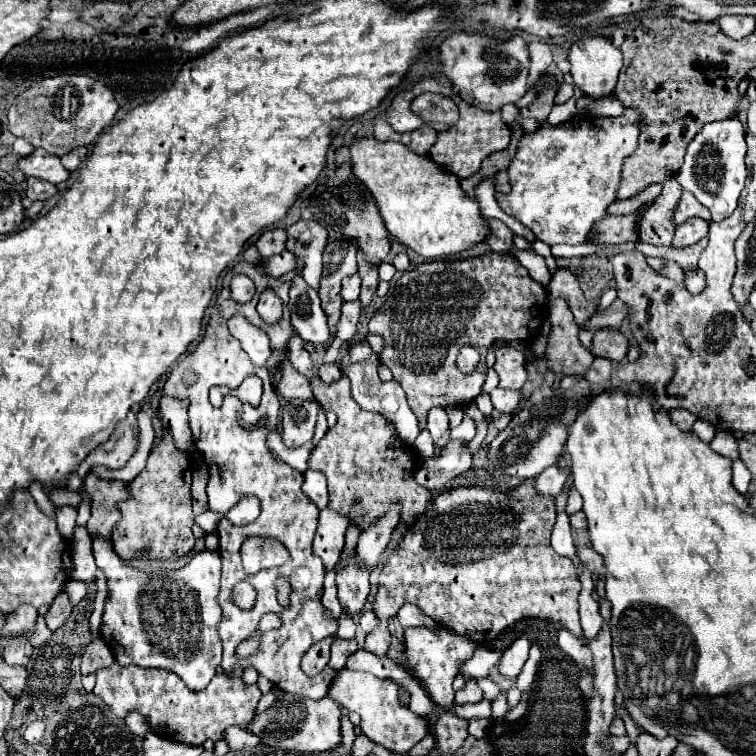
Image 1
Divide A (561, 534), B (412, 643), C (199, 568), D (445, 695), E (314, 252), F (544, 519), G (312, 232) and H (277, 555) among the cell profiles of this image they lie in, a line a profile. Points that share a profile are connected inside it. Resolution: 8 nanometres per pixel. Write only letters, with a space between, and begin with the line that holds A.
A
B D
C
E G
F
H

